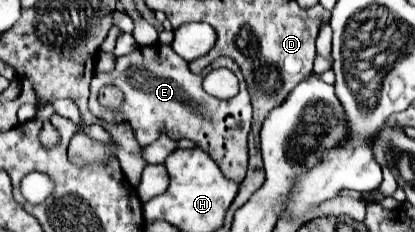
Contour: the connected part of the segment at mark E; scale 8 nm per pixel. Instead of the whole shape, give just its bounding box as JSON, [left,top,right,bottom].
[90,46,252,182]

